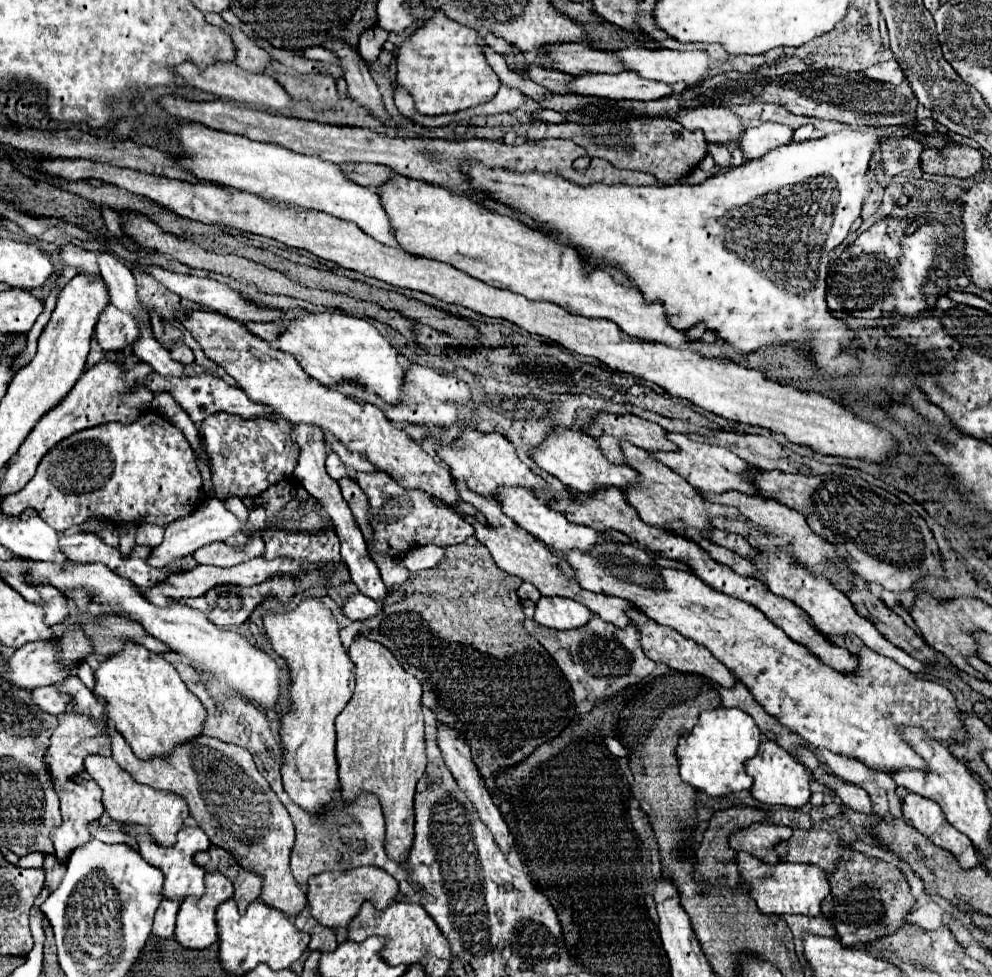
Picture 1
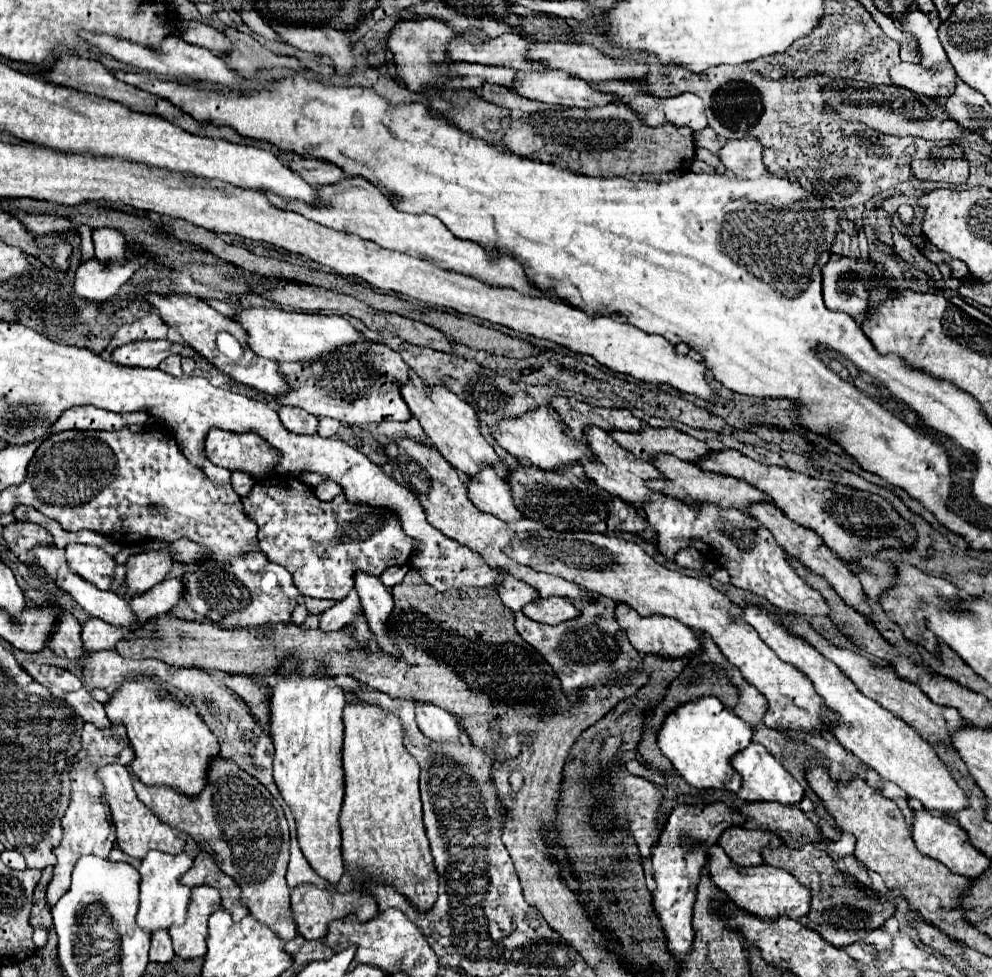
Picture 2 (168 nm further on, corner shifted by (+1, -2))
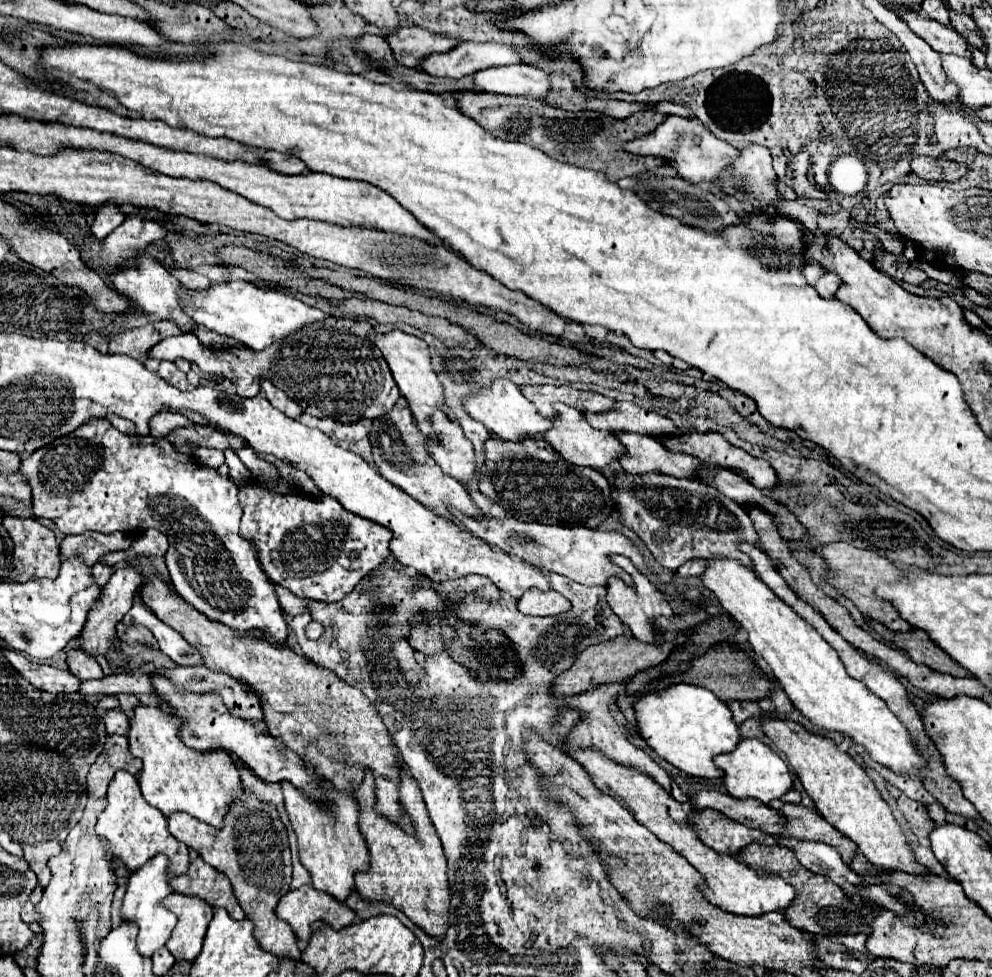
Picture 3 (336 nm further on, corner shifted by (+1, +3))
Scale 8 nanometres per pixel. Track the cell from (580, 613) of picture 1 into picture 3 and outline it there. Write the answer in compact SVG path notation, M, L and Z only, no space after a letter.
M530 589L518 601L518 609L524 615L540 615L540 617L558 615L558 613L568 611L570 607L572 607L572 603L554 589L550 589L550 591Z

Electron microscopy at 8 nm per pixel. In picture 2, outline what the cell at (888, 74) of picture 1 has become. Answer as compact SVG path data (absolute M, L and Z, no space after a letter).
M902 62L890 70L890 76L896 86L902 86L916 94L924 94L932 98L954 96L954 86L958 82L956 70L950 66L950 62L942 66L934 66L934 68Z

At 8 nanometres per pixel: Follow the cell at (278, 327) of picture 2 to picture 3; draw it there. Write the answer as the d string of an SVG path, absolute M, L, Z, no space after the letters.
M222 281L218 285L210 285L210 289L202 293L190 291L190 295L182 297L182 307L188 309L186 313L190 313L190 317L194 317L198 325L204 325L206 329L212 329L220 335L234 337L254 351L262 351L274 341L282 341L298 333L302 327L312 325L314 321L328 319L324 311L292 299L280 289L256 287L246 281Z

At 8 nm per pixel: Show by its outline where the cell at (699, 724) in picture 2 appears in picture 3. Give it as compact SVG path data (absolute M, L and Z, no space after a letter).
M688 683L672 685L664 691L644 695L634 703L634 709L640 735L646 739L646 743L670 765L694 777L722 777L724 771L714 765L714 757L734 751L742 739L730 707L706 687Z

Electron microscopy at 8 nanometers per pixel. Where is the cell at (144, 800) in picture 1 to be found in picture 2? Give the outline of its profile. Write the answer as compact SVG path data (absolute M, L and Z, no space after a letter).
M108 764L102 770L98 770L98 776L106 788L106 802L108 802L114 826L116 826L116 842L122 852L126 852L132 858L142 860L150 850L160 850L166 854L180 854L184 850L188 836L166 824L162 826L162 822L154 814L150 814L150 810L146 806L142 806L142 802L134 794L132 776L126 766Z

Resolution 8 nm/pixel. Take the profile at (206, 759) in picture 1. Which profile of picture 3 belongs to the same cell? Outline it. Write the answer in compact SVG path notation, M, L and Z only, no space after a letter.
M248 789L236 793L234 799L238 801L230 803L224 815L224 825L220 829L208 823L200 823L188 813L172 813L166 817L170 833L190 849L198 851L206 863L220 869L230 879L240 907L256 925L254 935L258 937L262 949L278 957L290 957L298 961L300 949L296 943L296 935L292 927L274 913L274 907L278 905L280 897L288 893L292 881L288 831L272 803L258 799Z

